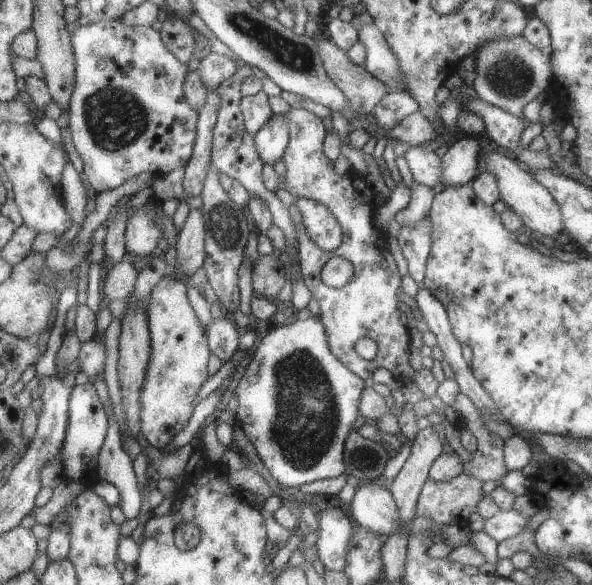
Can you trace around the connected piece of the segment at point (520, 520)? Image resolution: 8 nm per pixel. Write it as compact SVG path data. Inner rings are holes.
M499 510L493 517L485 520L483 531L488 533L497 543L500 543L518 536L527 527L529 519L515 510Z

